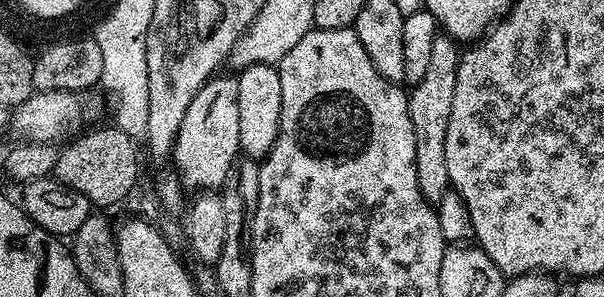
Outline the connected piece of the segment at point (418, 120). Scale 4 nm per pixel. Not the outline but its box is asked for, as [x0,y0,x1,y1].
[408,32,459,204]

